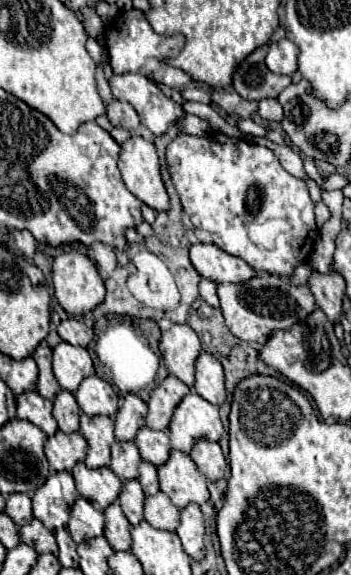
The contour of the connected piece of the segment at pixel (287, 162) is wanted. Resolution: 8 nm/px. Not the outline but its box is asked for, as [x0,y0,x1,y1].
[251,138,309,182]

